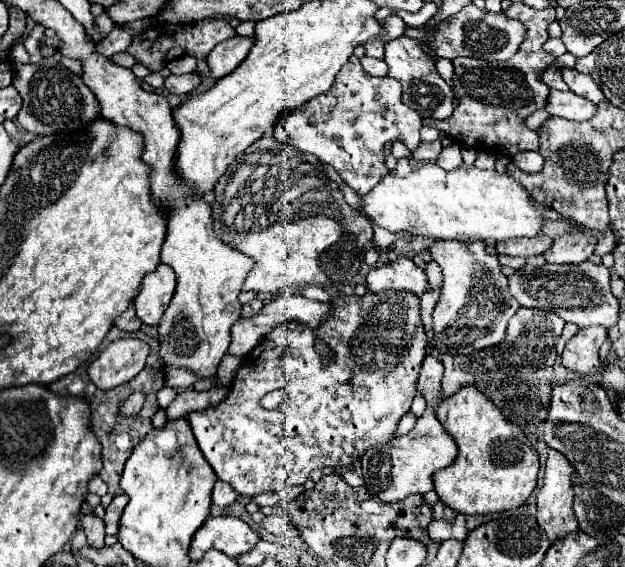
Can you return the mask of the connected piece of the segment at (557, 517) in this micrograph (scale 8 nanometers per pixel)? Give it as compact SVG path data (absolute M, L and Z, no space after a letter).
M549 452L547 468L545 468L545 484L541 492L537 494L537 522L545 530L549 542L555 542L567 534L573 534L579 530L577 520L573 516L573 486L569 486L569 476L573 474L573 466L561 456L559 452Z

